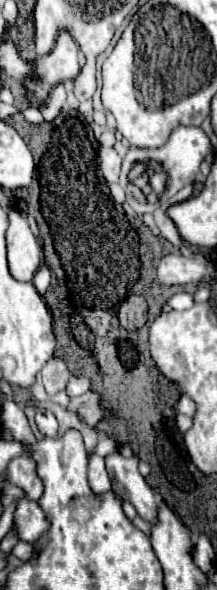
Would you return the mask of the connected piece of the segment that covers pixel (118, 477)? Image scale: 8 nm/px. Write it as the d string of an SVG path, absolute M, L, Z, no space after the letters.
M112 453L106 457L106 469L112 481L112 491L120 499L130 501L144 521L154 523L158 497L152 497L152 487L138 473L138 461L138 455L122 457L120 453Z

